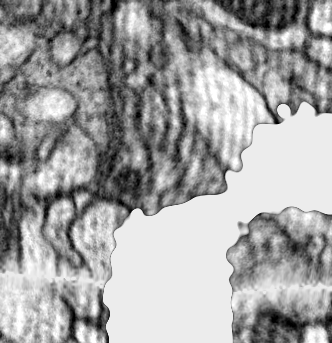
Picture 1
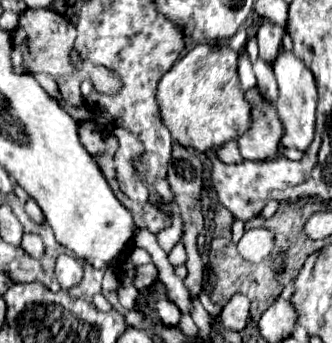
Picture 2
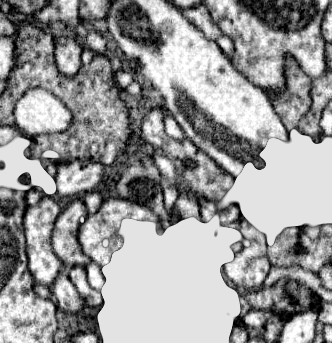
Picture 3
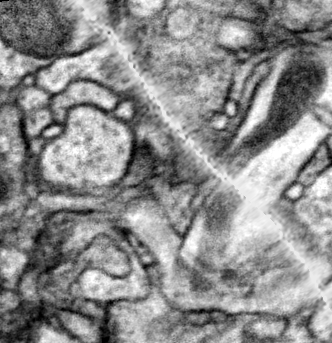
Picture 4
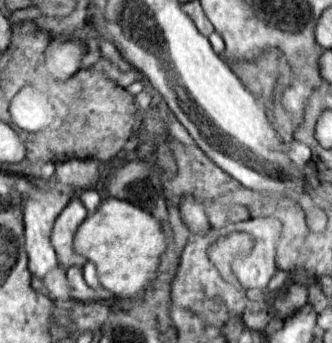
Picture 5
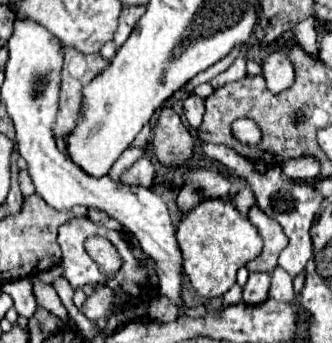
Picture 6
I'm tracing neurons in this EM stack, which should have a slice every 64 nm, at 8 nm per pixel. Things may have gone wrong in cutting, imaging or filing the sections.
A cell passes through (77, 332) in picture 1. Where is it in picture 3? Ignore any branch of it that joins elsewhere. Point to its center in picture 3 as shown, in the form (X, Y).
(85, 342)

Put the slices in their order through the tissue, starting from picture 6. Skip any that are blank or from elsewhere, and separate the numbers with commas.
6, 4, 5, 3, 1, 2

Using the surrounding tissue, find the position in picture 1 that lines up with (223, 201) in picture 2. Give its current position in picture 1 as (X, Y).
(96, 143)

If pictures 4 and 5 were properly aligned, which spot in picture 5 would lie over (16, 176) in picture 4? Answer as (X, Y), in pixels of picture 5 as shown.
(120, 319)

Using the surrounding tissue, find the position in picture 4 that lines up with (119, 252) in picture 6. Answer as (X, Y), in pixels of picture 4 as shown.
(105, 243)

